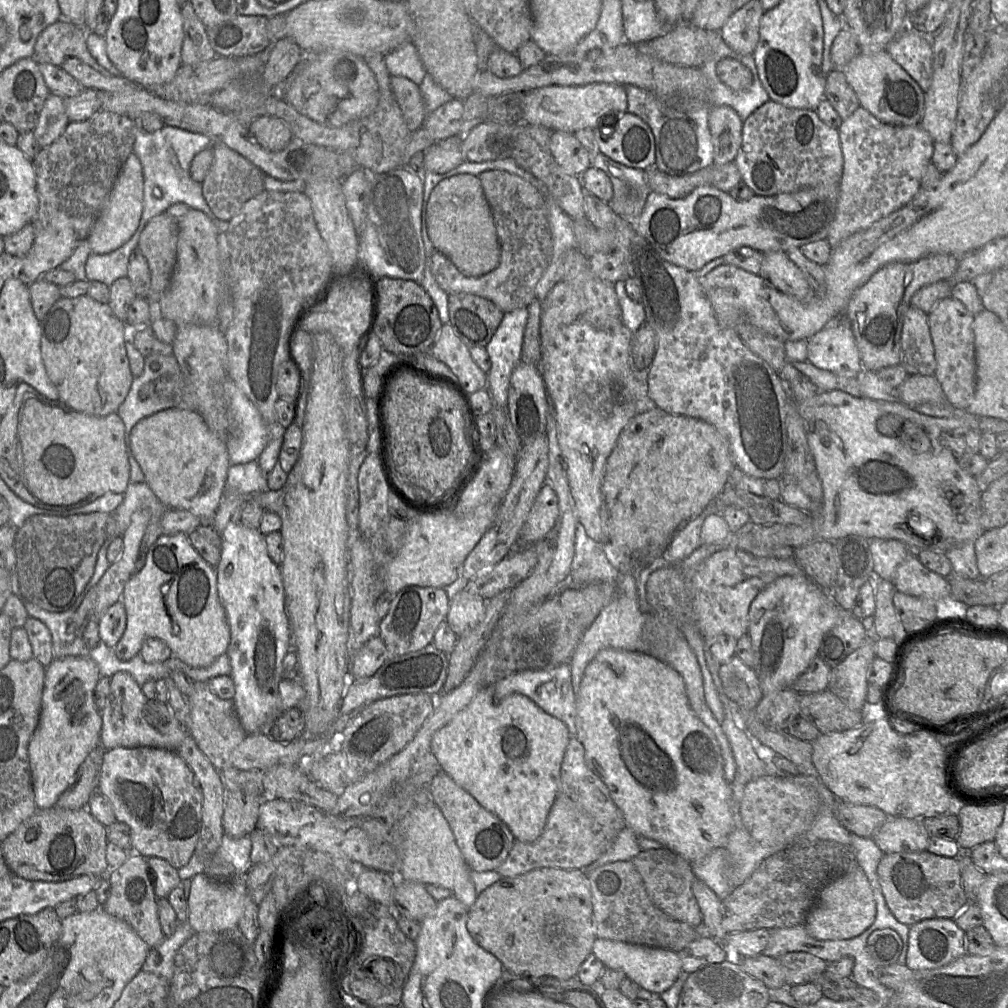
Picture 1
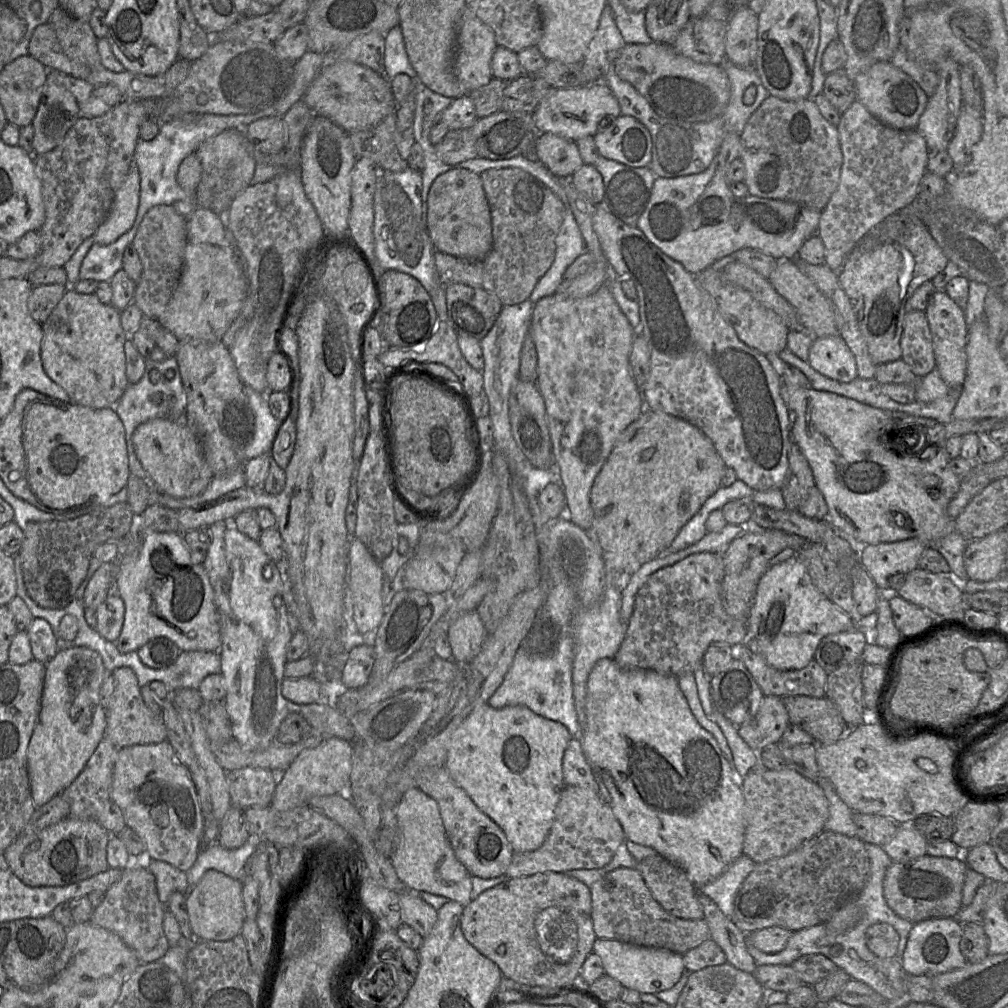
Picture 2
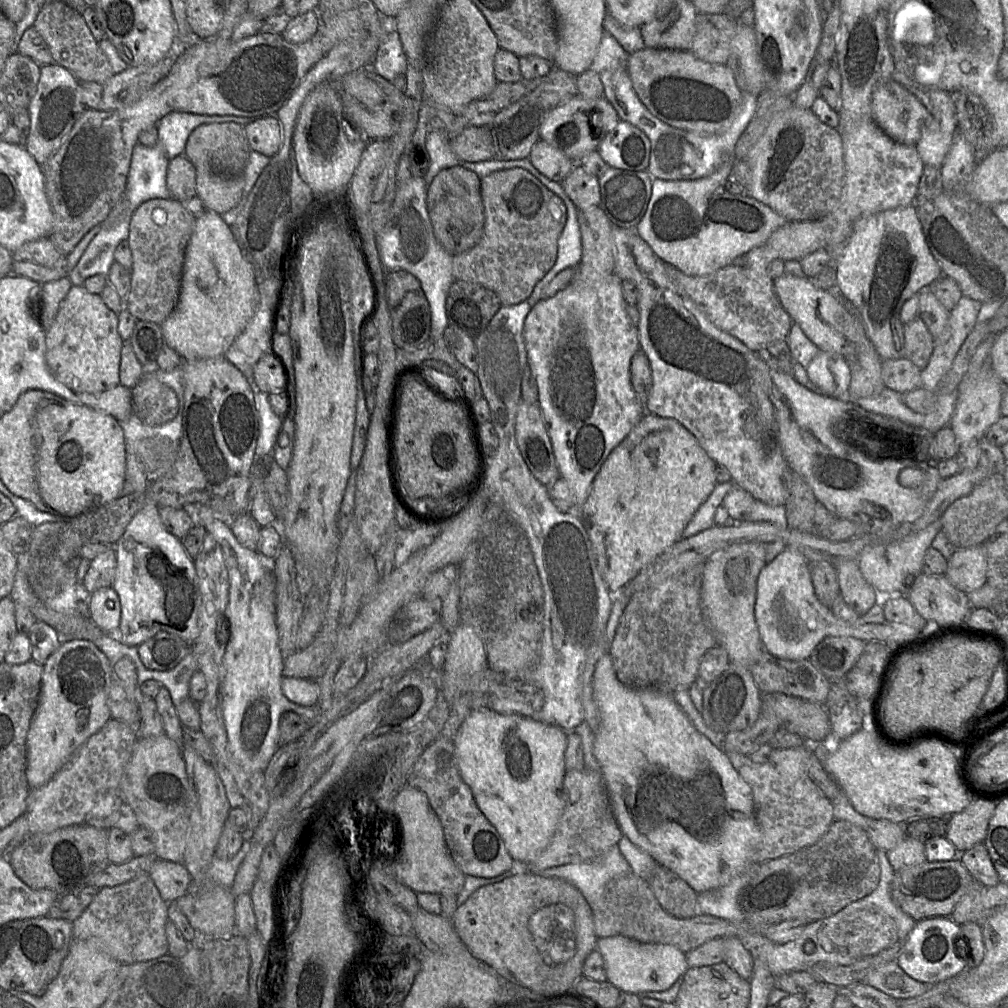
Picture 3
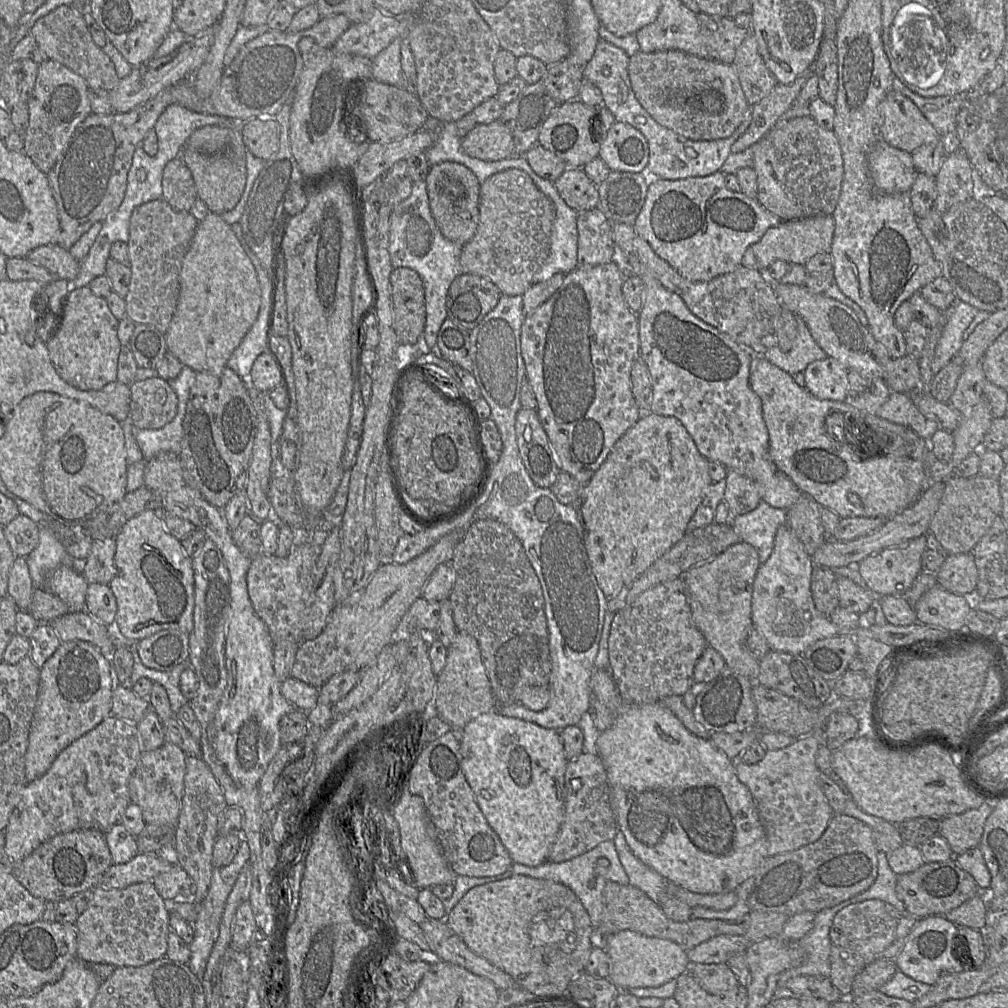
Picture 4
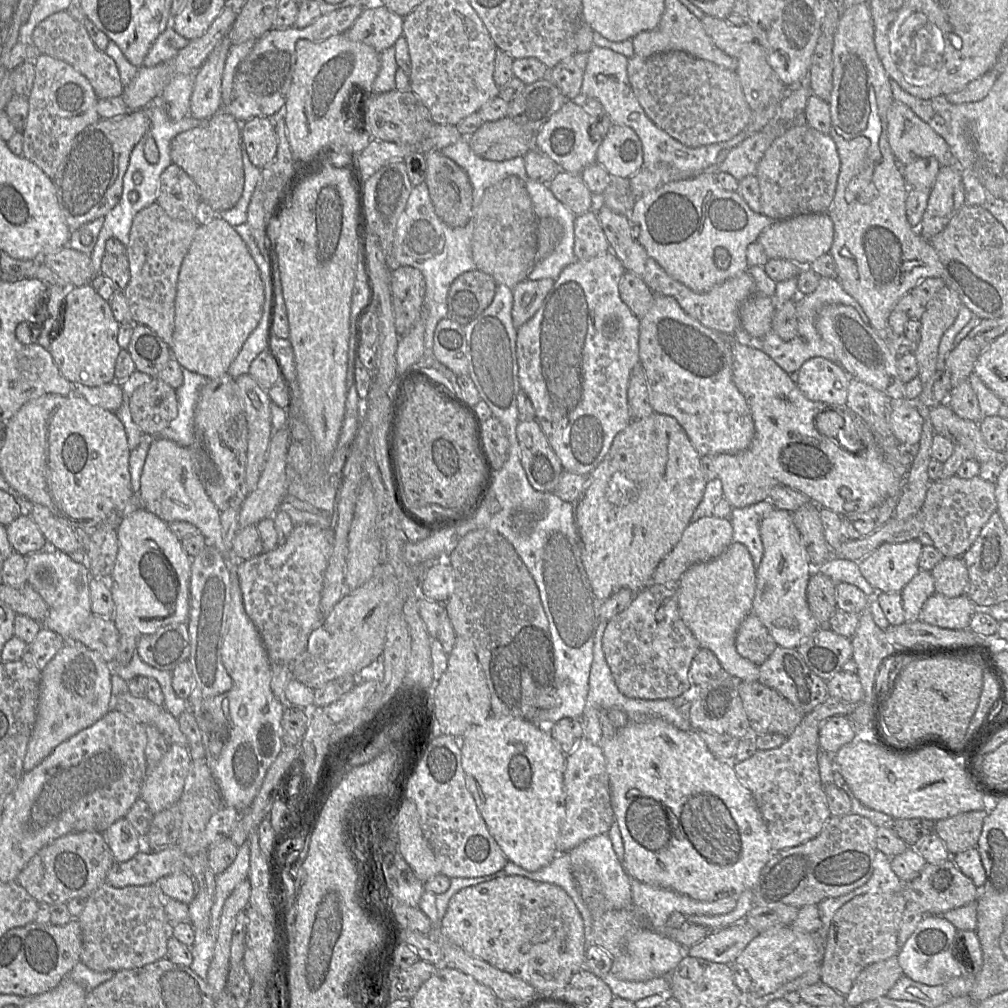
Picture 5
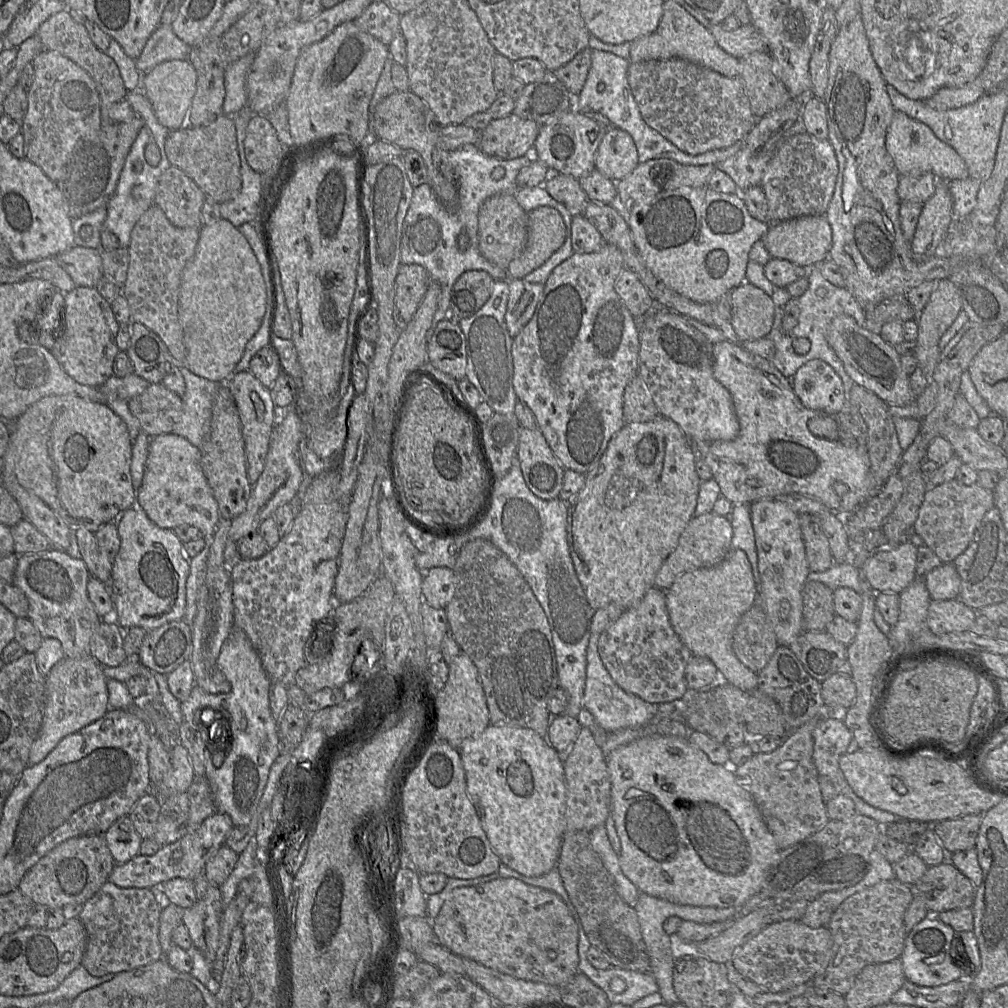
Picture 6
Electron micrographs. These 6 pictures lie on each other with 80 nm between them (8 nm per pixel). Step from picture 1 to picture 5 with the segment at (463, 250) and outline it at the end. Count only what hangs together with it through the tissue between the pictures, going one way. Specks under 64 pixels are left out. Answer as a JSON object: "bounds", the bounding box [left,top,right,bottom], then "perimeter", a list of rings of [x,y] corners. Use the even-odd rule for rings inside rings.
{"bounds":[424,151,473,227],"perimeter":[[[440,151],[424,153],[425,183],[436,215],[450,227],[463,227],[473,216],[473,188],[466,172]]]}

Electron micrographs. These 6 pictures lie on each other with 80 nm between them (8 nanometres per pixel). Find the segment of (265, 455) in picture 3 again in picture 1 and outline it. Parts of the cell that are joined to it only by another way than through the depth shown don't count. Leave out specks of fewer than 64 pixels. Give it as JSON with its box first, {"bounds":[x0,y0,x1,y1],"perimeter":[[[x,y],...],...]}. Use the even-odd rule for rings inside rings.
{"bounds":[223,376,271,464],"perimeter":[[[229,376],[225,379],[223,387],[231,417],[232,437],[226,442],[230,464],[245,464],[255,461],[271,440],[271,433],[268,429],[269,424],[263,421],[257,408]]]}

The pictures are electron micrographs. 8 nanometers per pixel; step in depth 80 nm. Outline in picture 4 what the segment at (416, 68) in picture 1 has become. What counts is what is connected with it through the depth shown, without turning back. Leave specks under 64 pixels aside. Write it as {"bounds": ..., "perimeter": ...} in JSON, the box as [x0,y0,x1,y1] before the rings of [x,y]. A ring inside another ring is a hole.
{"bounds":[372,38,402,85],"perimeter":[[[395,38],[385,49],[372,60],[372,78],[378,82],[396,85],[402,75],[401,42]]]}

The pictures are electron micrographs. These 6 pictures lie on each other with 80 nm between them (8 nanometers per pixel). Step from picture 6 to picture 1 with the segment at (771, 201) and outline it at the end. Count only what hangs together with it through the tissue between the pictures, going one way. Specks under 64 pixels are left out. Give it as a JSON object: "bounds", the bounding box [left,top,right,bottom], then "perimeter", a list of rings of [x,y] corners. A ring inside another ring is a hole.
{"bounds":[733,100,843,196],"perimeter":[[[769,100],[744,122],[742,145],[733,162],[740,171],[742,182],[758,196],[791,193],[818,185],[840,185],[843,172],[843,152],[839,130],[826,125],[819,118],[816,110],[789,108]]]}

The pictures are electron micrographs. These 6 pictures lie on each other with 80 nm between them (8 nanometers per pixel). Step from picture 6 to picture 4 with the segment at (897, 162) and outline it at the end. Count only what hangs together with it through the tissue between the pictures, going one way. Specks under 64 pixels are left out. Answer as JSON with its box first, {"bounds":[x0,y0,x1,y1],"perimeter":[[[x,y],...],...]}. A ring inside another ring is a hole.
{"bounds":[879,89,942,153],"perimeter":[[[893,89],[881,102],[879,111],[883,120],[880,128],[881,139],[892,147],[912,153],[924,144],[937,142],[942,139],[913,101]]]}

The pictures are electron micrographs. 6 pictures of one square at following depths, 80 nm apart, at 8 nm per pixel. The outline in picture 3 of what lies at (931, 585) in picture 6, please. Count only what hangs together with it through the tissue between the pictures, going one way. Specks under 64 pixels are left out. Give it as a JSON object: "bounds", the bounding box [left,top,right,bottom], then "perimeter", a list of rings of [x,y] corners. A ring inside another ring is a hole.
{"bounds":[945,546,987,594],"perimeter":[[[984,546],[956,549],[948,560],[945,576],[954,587],[966,594],[984,586],[987,581]]]}

